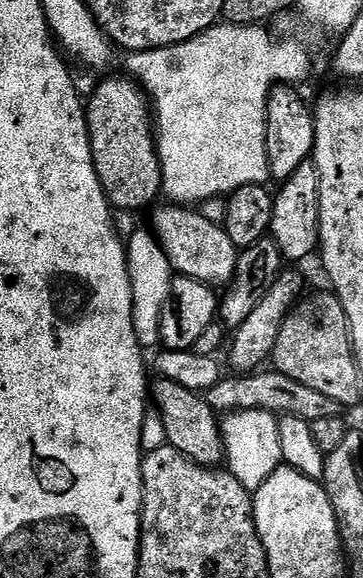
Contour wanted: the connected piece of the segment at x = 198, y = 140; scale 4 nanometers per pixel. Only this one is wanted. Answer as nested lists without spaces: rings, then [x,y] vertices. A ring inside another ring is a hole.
[[[216,23],[203,33],[198,33],[185,43],[170,45],[154,51],[135,51],[127,61],[126,72],[145,90],[153,106],[153,128],[155,130],[155,147],[159,150],[159,162],[163,172],[162,196],[168,202],[184,207],[199,207],[204,201],[214,201],[224,195],[230,195],[246,185],[261,185],[268,180],[267,152],[265,151],[265,131],[267,130],[267,100],[271,90],[282,83],[294,86],[295,81],[303,81],[311,73],[311,53],[303,41],[295,37],[270,37],[266,28],[259,25],[232,25]]]

